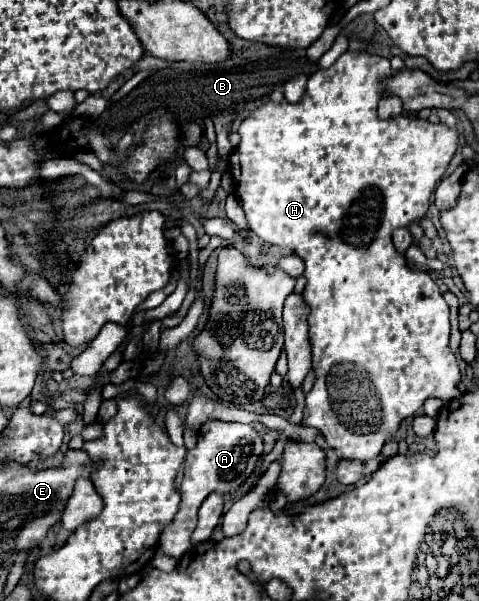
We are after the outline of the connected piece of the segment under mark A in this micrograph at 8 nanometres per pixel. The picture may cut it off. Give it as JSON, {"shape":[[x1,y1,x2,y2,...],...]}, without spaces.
{"shape":[[208,420,200,430,198,430,198,444,188,450,186,462,184,462,184,478,180,484,180,510,174,518,174,522,164,530,160,538,158,552,180,558,184,556,186,550,190,550,190,536,196,528,198,522,198,508,204,502,204,498,212,492,218,494,228,494,236,492,240,484,250,478,250,474,256,468,256,462,260,454,264,452,264,442,260,434,250,426,250,424,236,424,236,422,222,422,222,420]]}

